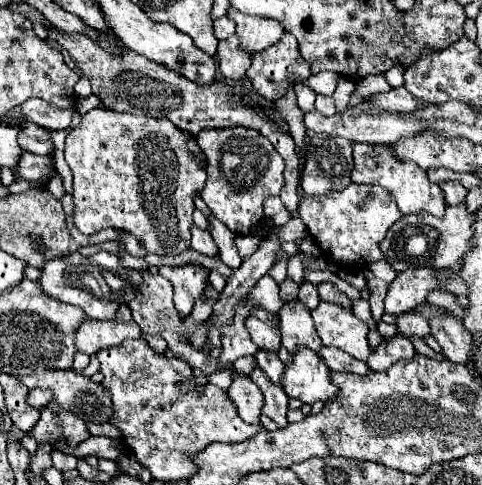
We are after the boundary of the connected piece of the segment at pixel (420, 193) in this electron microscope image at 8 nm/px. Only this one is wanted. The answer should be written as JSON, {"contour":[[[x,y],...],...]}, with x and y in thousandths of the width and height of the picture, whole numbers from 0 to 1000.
{"contour":[[[728,293],[728,305],[732,305],[732,330],[737,330],[737,346],[728,359],[732,375],[795,384],[815,404],[815,412],[824,416],[836,441],[865,441],[865,437],[886,437],[898,445],[923,441],[927,416],[923,416],[923,404],[915,400],[915,388],[890,375],[882,351],[873,351],[865,338],[824,330],[824,322],[803,297],[774,301],[757,293]]]}

